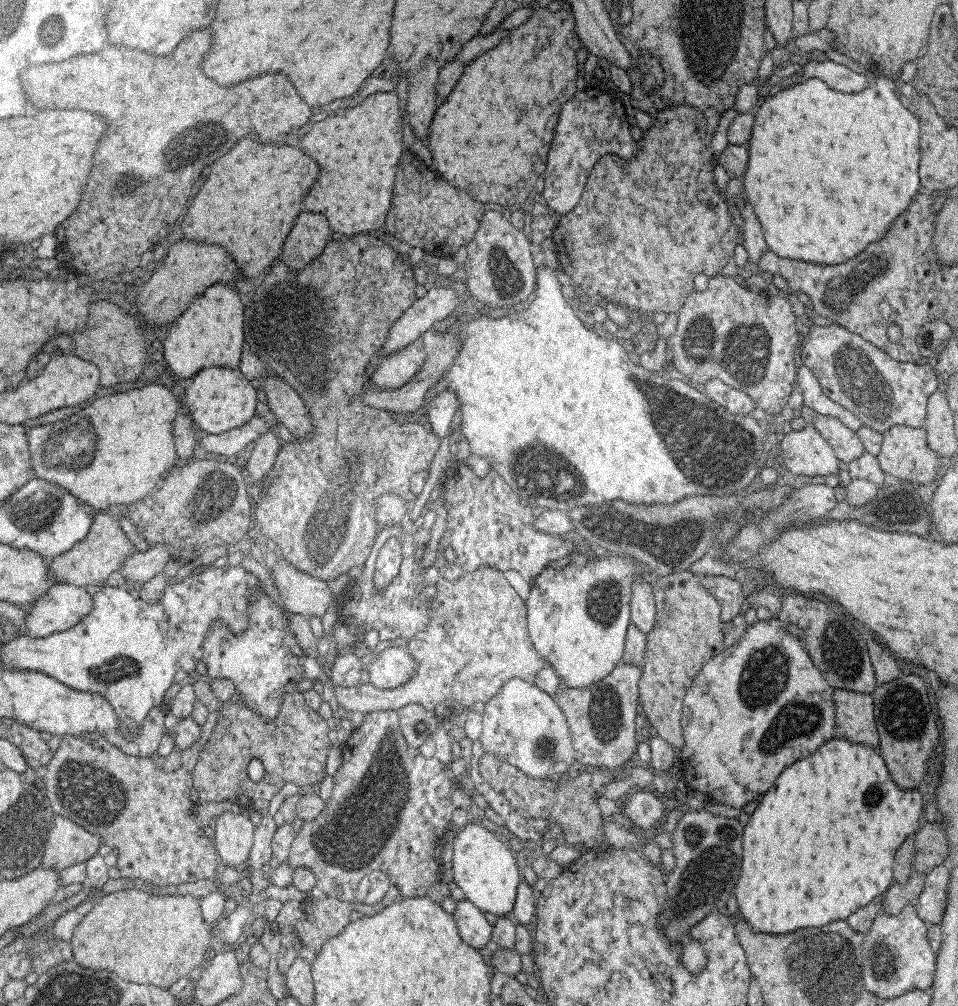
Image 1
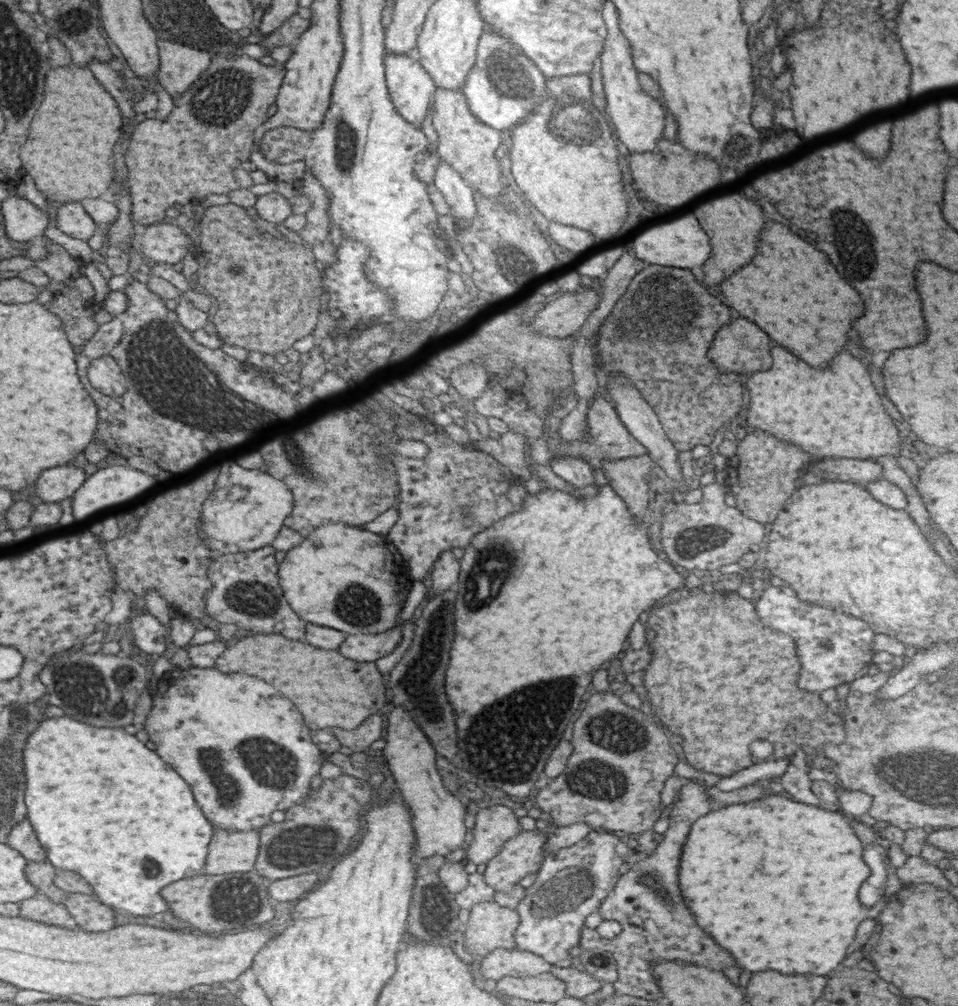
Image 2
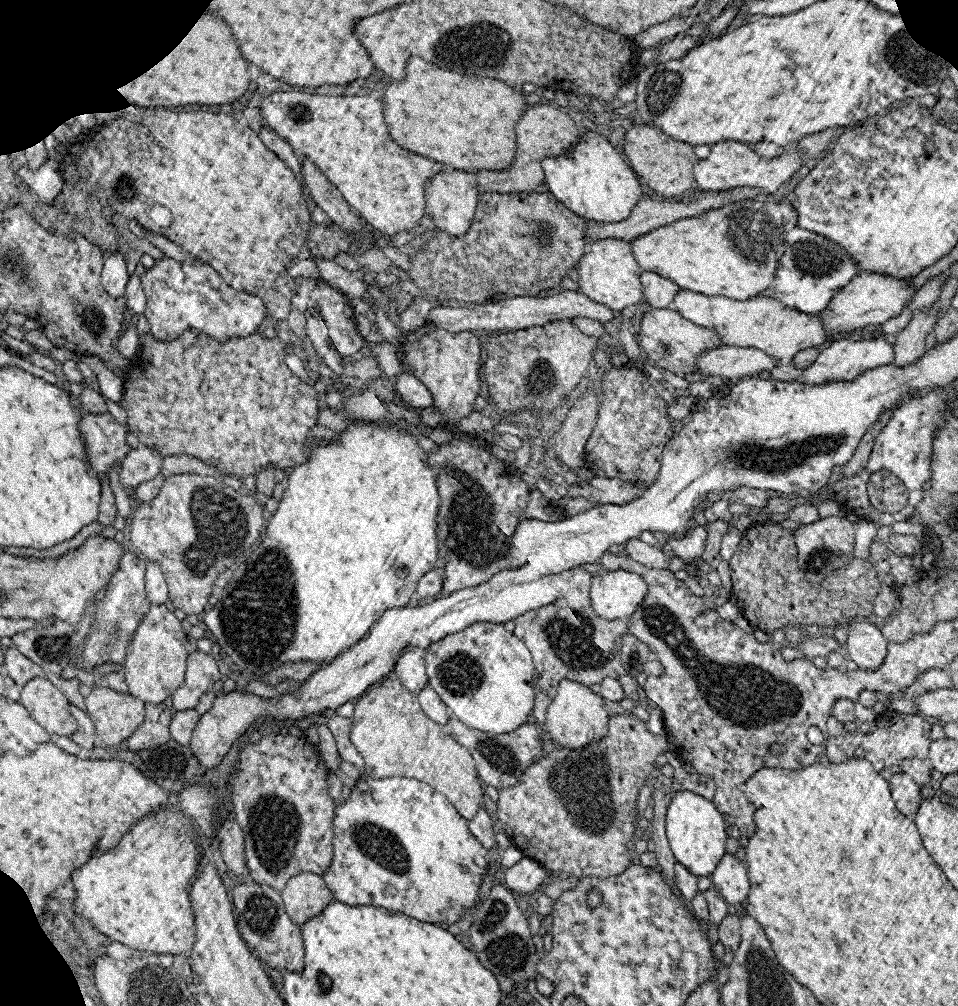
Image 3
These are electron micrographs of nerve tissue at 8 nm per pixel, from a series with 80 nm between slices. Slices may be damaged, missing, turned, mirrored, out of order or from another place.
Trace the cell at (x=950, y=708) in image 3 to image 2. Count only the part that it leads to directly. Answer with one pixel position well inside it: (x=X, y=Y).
(x=72, y=219)

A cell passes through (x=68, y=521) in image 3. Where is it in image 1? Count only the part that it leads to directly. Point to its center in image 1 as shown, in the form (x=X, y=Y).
(x=827, y=172)

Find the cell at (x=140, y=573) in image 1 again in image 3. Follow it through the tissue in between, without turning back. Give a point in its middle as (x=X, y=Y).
(x=736, y=362)

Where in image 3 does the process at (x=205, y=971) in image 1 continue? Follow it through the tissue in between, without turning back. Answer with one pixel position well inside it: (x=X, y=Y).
(x=947, y=756)

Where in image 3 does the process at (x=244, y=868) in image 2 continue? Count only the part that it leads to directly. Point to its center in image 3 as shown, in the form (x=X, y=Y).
(x=304, y=894)

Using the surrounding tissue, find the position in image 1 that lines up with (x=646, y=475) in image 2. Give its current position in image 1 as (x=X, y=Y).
(x=445, y=332)

